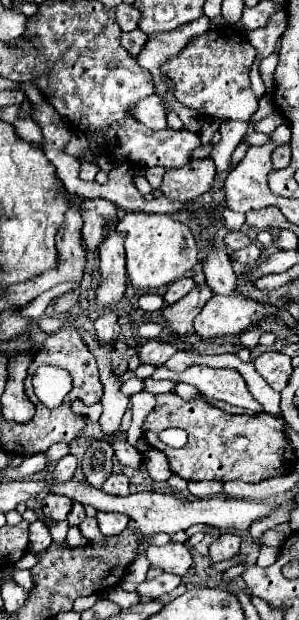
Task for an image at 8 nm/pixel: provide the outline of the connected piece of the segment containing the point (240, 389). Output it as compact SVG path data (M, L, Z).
M157 367L152 375L154 380L185 381L195 385L205 397L227 401L237 407L245 407L255 415L265 413L263 405L253 399L243 377L235 369L211 369L211 367L189 367L183 373L169 371L165 367Z

